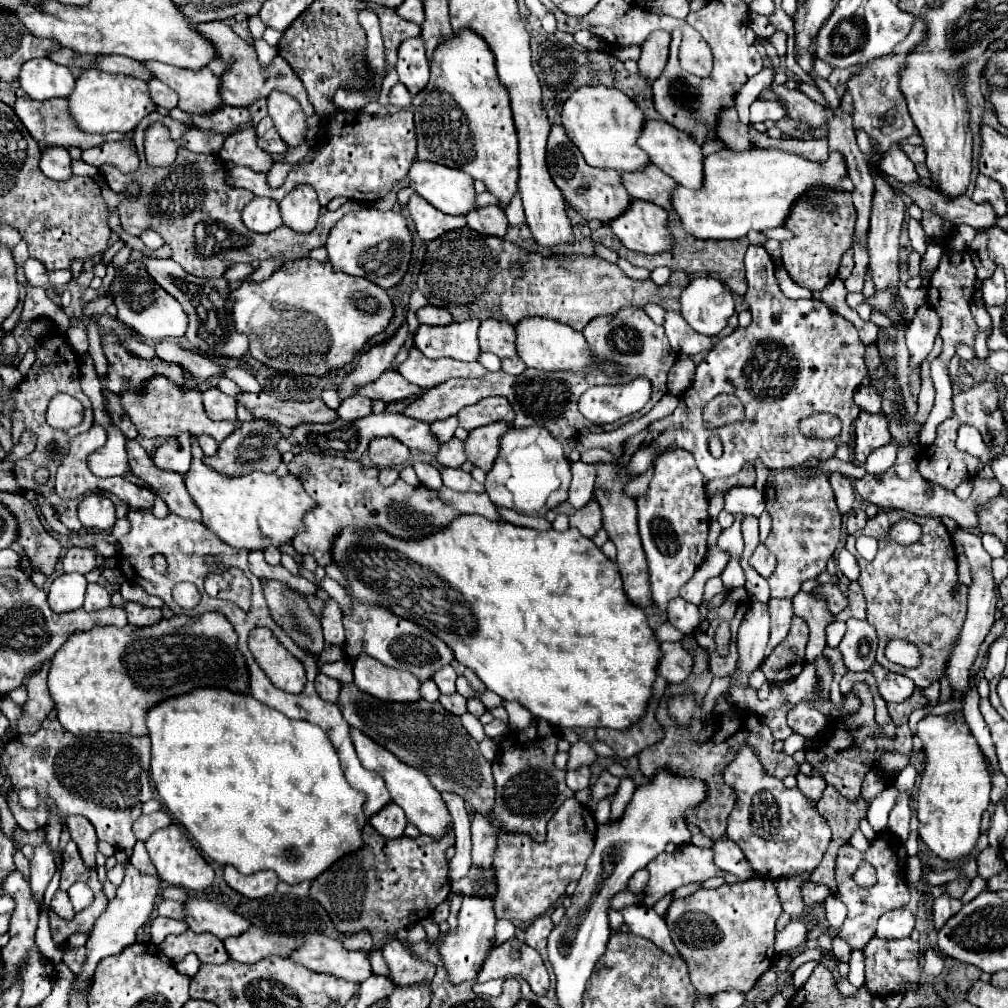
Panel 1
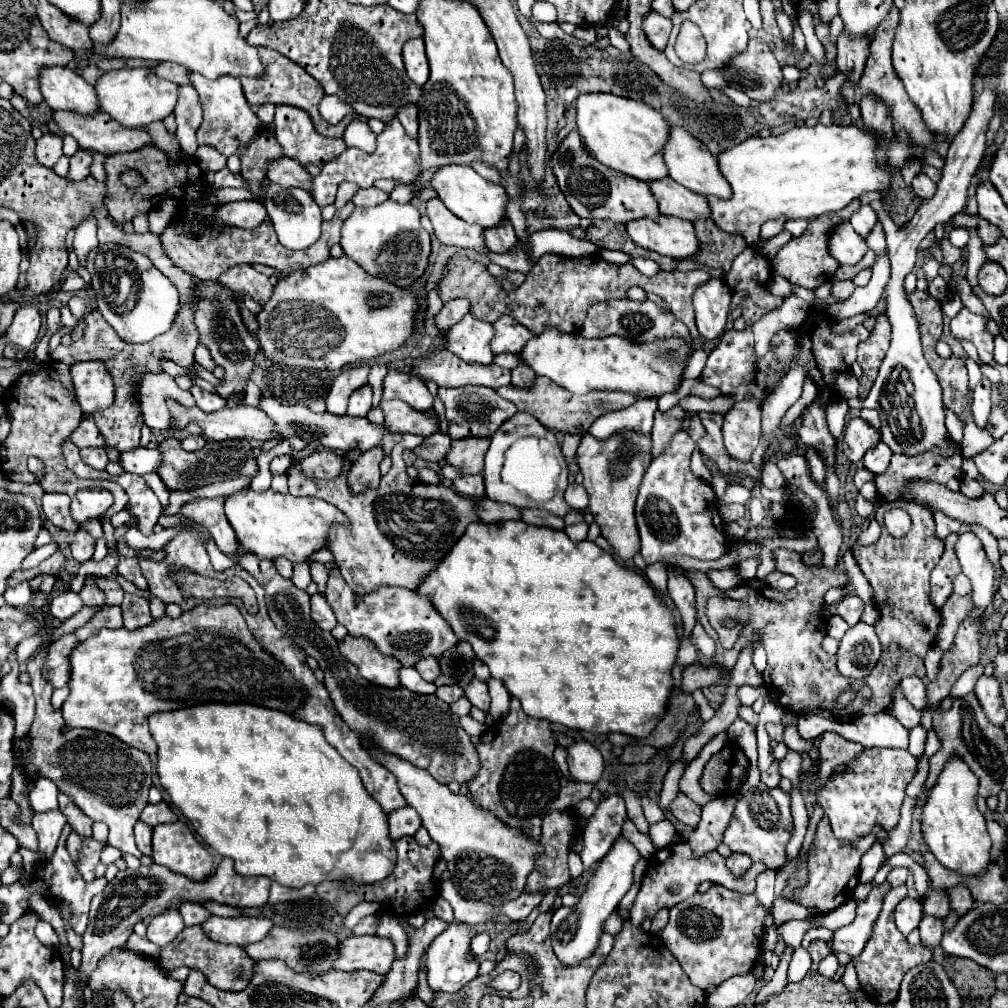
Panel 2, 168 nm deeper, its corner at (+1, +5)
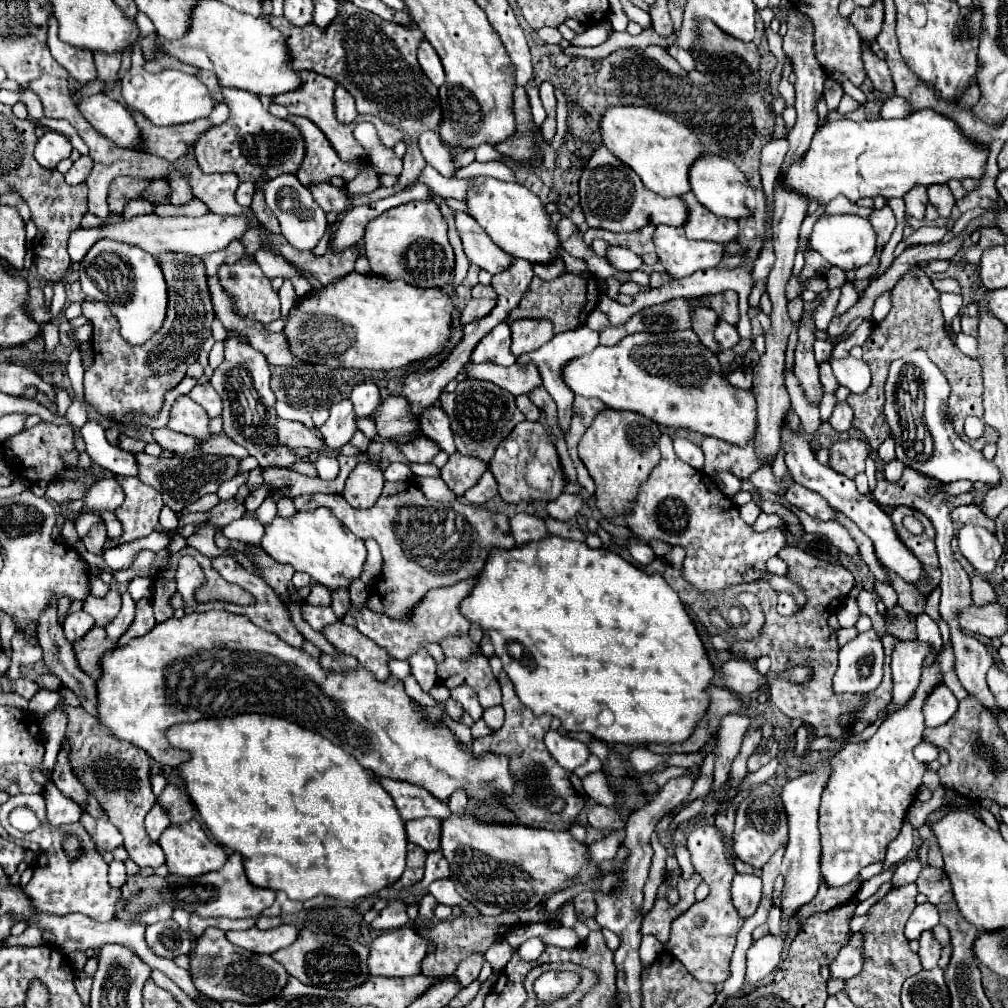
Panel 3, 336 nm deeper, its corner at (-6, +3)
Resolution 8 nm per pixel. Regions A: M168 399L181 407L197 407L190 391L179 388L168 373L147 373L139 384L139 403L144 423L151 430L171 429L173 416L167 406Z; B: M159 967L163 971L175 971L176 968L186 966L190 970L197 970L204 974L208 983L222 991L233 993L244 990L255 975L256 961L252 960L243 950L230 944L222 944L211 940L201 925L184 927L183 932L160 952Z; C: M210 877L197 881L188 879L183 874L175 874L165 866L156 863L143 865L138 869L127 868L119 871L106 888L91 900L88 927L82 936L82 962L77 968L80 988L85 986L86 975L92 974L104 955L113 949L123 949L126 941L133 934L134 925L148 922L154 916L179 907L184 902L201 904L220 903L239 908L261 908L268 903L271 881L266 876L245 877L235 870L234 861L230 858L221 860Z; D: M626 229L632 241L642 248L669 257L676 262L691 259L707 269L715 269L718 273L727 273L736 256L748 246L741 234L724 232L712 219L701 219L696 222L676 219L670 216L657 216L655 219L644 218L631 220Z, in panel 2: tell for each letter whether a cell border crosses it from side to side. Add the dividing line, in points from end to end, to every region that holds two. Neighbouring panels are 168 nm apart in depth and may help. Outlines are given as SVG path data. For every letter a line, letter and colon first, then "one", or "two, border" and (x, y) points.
A: one
B: one
C: one
D: two, border (694, 223), (695, 235), (699, 241), (699, 249), (691, 259)

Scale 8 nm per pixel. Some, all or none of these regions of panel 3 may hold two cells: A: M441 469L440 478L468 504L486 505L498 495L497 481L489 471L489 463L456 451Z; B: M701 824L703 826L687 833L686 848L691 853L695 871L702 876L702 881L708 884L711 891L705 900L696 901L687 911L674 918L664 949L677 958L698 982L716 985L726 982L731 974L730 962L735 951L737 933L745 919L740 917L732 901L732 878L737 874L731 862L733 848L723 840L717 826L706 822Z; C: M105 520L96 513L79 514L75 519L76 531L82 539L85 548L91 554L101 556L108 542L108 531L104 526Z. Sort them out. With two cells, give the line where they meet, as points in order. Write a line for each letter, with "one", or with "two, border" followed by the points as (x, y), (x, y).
A: two, border (488, 468), (474, 484), (461, 497)
B: one
C: two, border (103, 525), (96, 523), (82, 538)

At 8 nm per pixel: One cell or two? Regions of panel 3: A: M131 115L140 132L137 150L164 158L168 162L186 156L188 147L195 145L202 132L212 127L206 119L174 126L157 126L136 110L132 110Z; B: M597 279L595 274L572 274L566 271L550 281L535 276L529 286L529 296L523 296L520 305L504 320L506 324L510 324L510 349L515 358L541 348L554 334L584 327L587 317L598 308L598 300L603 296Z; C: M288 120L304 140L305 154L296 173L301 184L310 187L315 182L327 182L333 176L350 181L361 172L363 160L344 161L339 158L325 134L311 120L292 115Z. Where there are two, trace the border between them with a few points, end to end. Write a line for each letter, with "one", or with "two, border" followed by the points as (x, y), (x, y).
A: one
B: two, border (510, 325), (517, 318), (547, 319), (551, 323), (554, 333)
C: one

